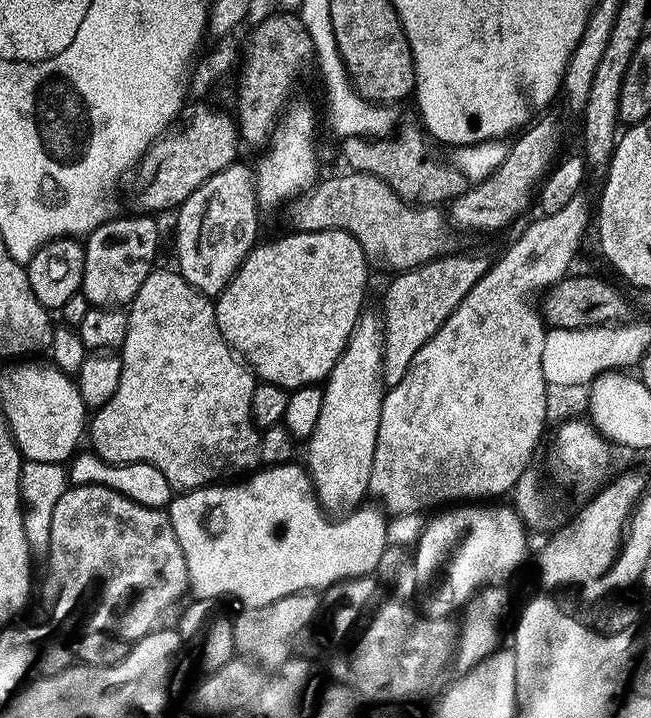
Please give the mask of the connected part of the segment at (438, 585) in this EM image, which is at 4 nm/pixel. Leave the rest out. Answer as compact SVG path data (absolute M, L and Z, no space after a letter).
M468 502L436 515L440 514L421 527L414 555L419 591L424 596L423 611L448 618L451 612L459 613L481 590L503 585L503 580L510 579L523 566L528 556L528 536L520 513L512 506L503 508L500 502Z

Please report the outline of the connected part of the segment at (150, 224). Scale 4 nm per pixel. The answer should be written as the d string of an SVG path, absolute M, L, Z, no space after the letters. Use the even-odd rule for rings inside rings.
M152 214L135 215L124 216L121 220L109 218L88 233L83 241L86 266L82 274L80 291L84 293L89 305L98 308L119 308L131 304L134 294L138 294L139 288L142 287L142 282L146 282L146 278L154 270L157 263L156 251L160 248L160 228L155 220L157 217Z

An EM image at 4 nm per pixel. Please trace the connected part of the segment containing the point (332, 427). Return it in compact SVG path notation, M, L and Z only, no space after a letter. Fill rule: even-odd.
M365 310L360 313L360 320L356 324L343 354L338 358L334 370L327 380L323 381L322 411L318 417L318 423L306 441L308 477L312 480L312 489L316 491L316 499L329 513L347 514L361 507L369 495L370 470L374 466L374 446L378 438L378 422L386 391L386 384L380 381L383 372L384 322L377 313L375 316L371 310Z

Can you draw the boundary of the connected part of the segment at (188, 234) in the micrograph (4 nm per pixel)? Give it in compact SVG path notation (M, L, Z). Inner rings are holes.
M242 162L232 163L218 174L207 178L192 194L179 204L176 216L176 264L180 276L190 282L203 296L217 297L234 278L242 262L258 243L261 209L256 203L256 178L251 167Z

